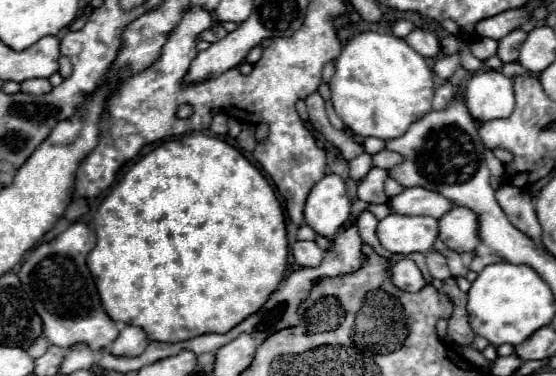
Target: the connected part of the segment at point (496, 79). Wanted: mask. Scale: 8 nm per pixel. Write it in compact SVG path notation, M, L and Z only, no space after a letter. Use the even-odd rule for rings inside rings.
M478 71L464 91L470 115L478 121L504 119L514 111L514 87L512 79L500 71Z

